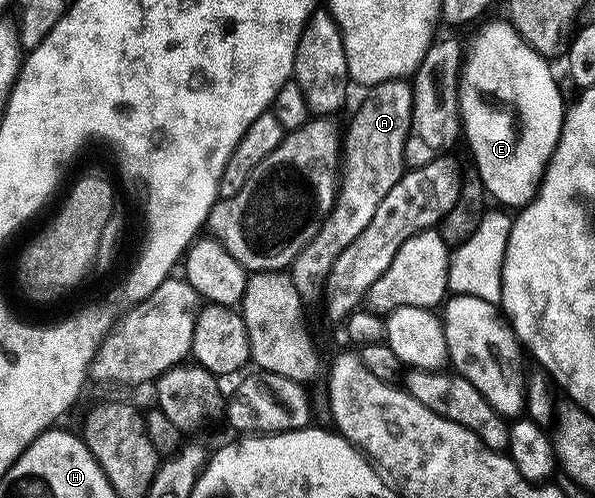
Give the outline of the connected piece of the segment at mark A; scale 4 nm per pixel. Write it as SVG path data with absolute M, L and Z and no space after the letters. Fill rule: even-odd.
M408 80L384 81L378 85L372 86L368 90L365 102L353 113L353 118L349 121L349 126L343 129L343 144L339 149L339 181L336 186L333 205L329 209L329 214L321 222L319 231L307 242L311 250L318 249L321 255L327 254L331 259L339 259L346 247L357 238L357 235L363 231L367 223L371 223L371 210L379 207L383 203L383 195L395 187L395 183L401 178L402 173L406 172L405 163L405 144L409 134L409 125L411 123L411 111L413 110L413 86ZM349 185L361 185L361 205L365 209L360 209L357 205L345 205L353 197L353 189Z

